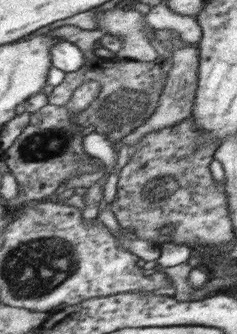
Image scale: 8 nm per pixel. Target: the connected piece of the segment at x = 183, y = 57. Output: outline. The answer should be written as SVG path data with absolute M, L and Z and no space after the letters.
M197 45L190 47L175 48L170 56L172 67L167 74L168 81L162 94L160 95L160 104L156 111L144 122L143 125L136 128L134 132L130 132L124 136L122 143L127 145L130 150L135 148L139 141L143 141L145 135L155 131L163 131L167 127L175 127L185 119L192 117L192 111L199 89L199 76L201 65L201 51Z

